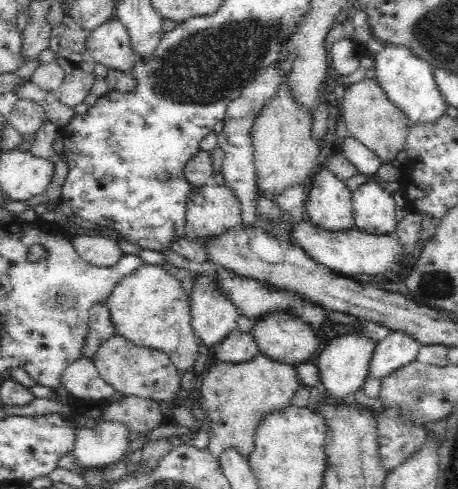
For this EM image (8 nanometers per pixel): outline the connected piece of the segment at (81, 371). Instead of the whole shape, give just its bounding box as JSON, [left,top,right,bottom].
[60,358,116,402]

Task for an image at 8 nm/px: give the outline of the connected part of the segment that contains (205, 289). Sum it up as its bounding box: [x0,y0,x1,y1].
[191,276,239,349]

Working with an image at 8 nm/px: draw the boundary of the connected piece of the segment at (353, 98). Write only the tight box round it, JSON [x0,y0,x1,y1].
[340,79,410,165]

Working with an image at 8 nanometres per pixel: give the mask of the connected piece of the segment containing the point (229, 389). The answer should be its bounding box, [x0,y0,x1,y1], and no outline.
[200,354,302,462]

